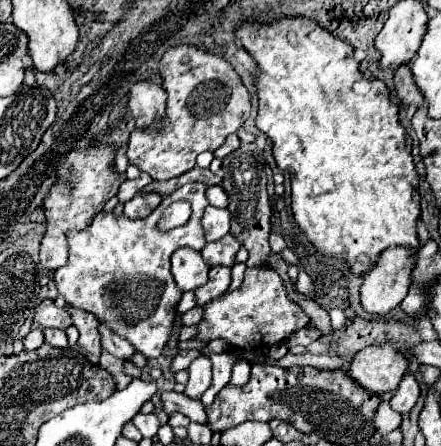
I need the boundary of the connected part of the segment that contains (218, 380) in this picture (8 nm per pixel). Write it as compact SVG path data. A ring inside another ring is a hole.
M207 351L205 353L209 359L211 359L211 363L213 363L213 383L211 383L211 387L203 393L203 397L201 397L201 401L205 403L205 405L211 405L213 403L213 399L215 399L215 395L229 383L229 379L231 379L231 367L233 367L233 363L235 363L235 355L233 353L213 353L213 351Z

